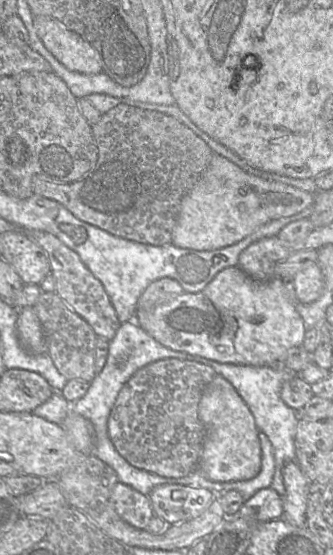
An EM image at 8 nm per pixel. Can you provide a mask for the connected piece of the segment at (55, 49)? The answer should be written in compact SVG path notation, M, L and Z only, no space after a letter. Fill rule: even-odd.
M35 16L34 27L48 51L69 70L83 74L102 72L101 59L94 47L62 22Z

